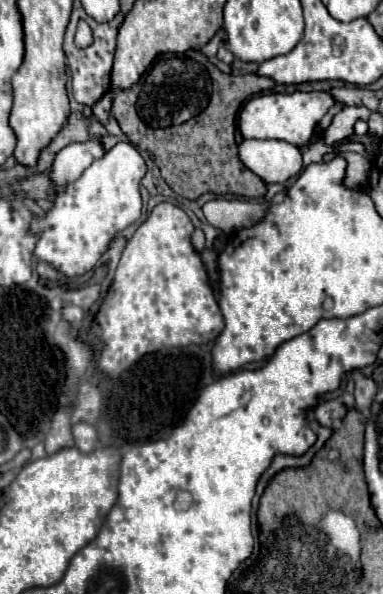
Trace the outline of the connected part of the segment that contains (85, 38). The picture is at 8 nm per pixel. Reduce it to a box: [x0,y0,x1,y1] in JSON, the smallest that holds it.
[74,20,93,48]

